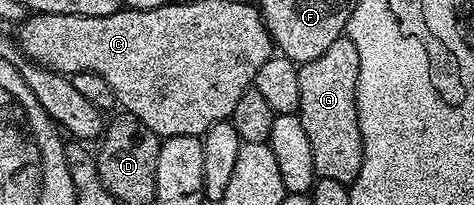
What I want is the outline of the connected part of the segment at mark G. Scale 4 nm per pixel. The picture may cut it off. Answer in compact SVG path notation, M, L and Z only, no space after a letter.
M342 37L334 41L314 61L299 64L298 86L302 89L302 101L298 112L302 121L302 129L306 129L306 137L310 137L310 149L314 153L314 169L321 179L342 181L351 185L358 177L358 169L362 169L362 129L358 125L358 105L356 90L358 89L358 49L354 49L354 41Z

